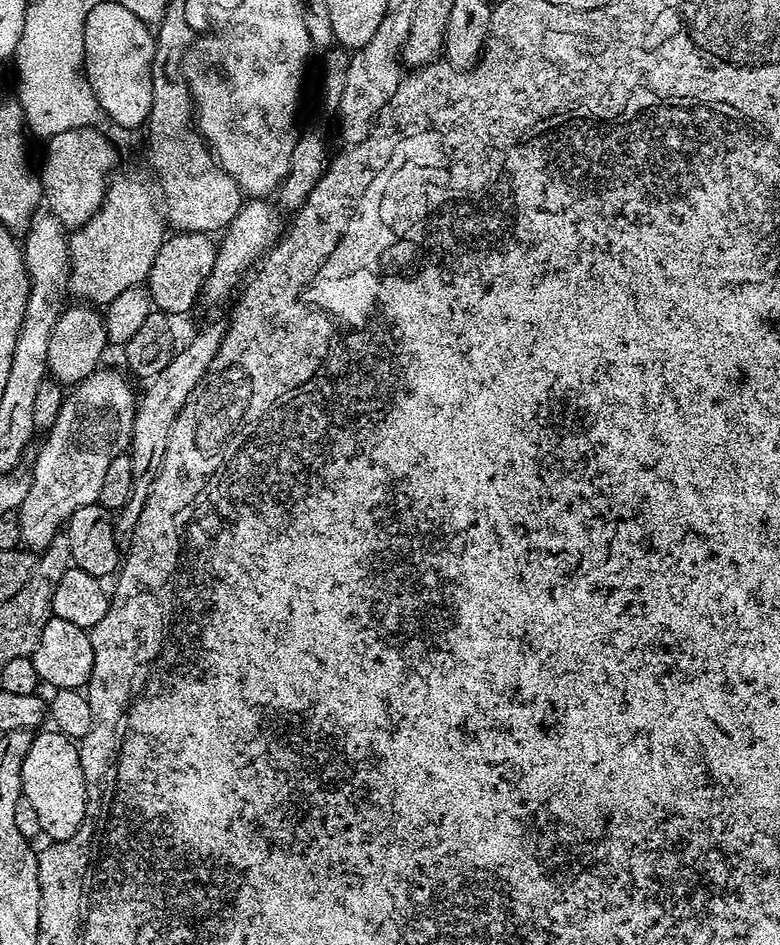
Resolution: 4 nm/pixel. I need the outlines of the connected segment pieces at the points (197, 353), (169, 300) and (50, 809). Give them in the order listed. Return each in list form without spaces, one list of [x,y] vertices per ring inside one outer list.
[[[208,324],[188,345],[181,347],[170,366],[162,370],[152,380],[147,381],[148,388],[139,397],[134,414],[134,430],[132,431],[132,442],[130,455],[132,457],[132,496],[115,513],[116,535],[120,538],[131,537],[132,531],[138,526],[138,518],[142,514],[142,506],[146,506],[146,498],[152,489],[154,478],[162,466],[162,458],[166,458],[166,442],[170,442],[170,430],[174,430],[174,422],[186,406],[186,398],[198,386],[198,382],[206,374],[210,362],[218,354],[222,346],[225,325]]]
[[[176,232],[165,238],[154,255],[146,281],[153,305],[173,318],[179,318],[183,312],[197,307],[202,286],[214,270],[217,247],[217,241],[206,232]]]
[[[55,730],[48,732],[37,731],[32,738],[30,750],[26,753],[25,761],[22,762],[21,790],[23,799],[34,806],[34,814],[40,823],[40,831],[52,842],[71,840],[77,835],[76,831],[84,824],[84,815],[90,812],[90,796],[88,800],[89,781],[82,774],[82,762],[80,761],[80,749],[68,736]]]

